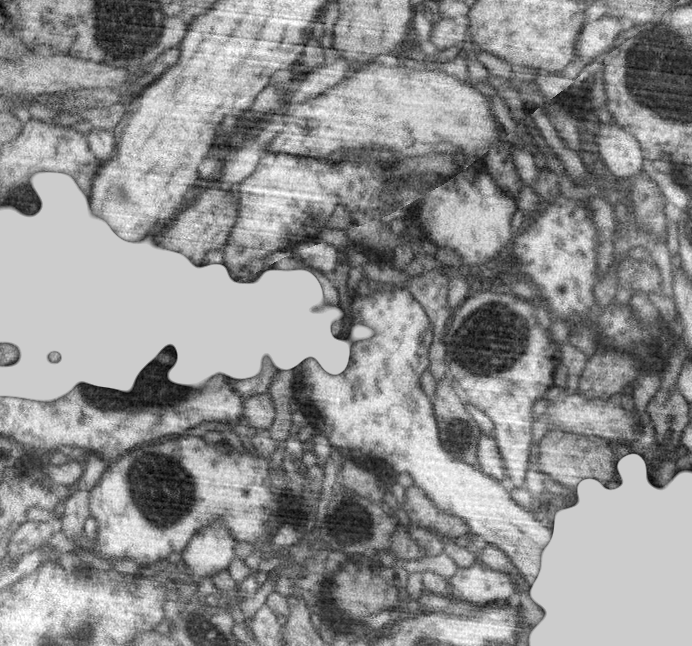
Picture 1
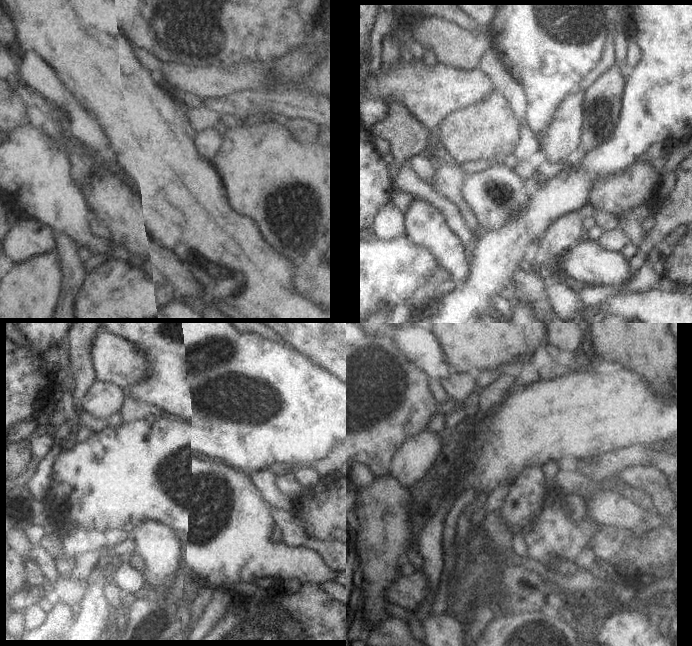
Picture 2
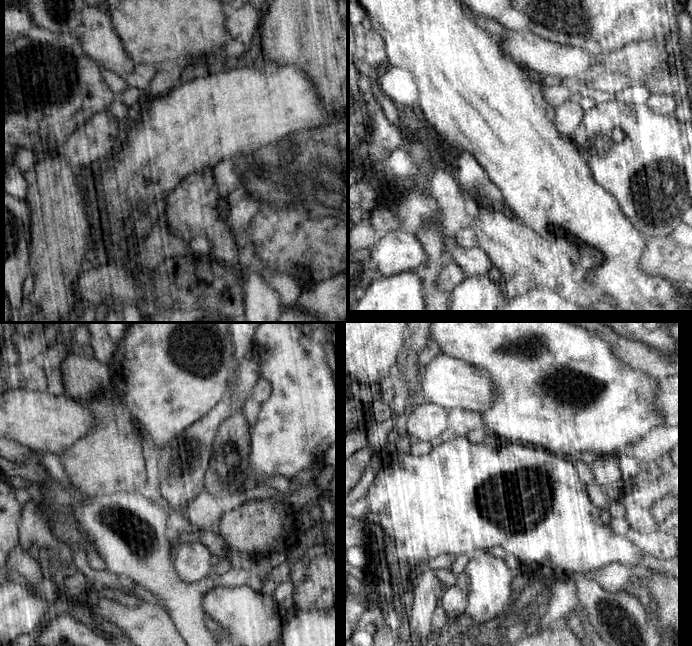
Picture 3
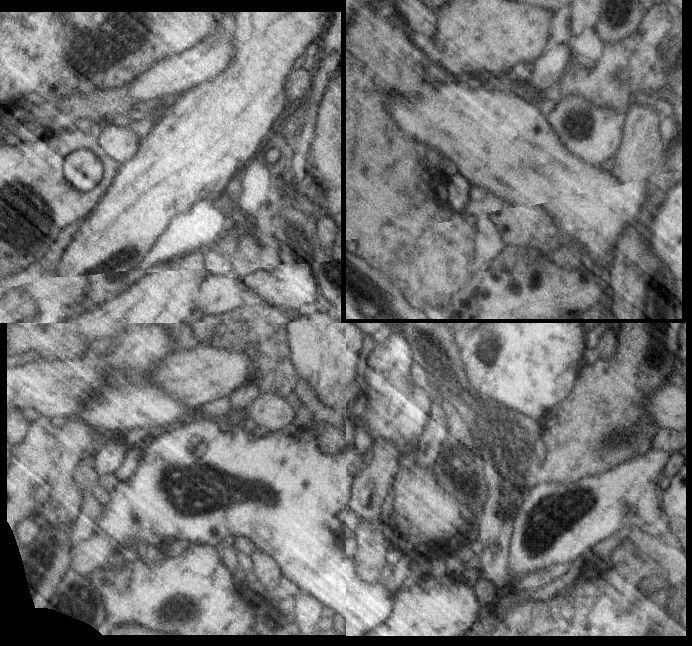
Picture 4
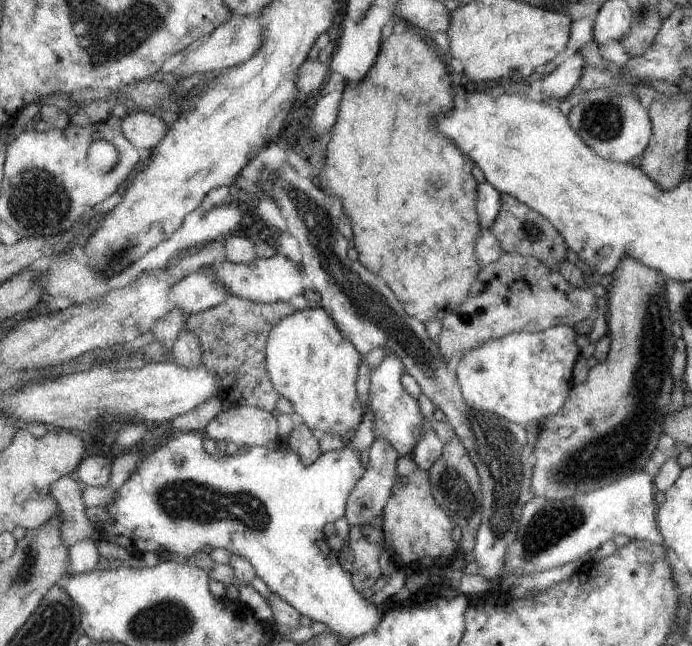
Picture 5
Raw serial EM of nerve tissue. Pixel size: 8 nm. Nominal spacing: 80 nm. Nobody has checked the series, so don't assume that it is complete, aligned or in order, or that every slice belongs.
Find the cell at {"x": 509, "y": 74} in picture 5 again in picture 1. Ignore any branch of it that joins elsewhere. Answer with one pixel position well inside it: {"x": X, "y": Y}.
{"x": 539, "y": 30}

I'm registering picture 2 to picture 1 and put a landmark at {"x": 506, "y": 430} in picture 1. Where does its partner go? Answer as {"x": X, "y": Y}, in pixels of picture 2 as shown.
{"x": 556, "y": 103}

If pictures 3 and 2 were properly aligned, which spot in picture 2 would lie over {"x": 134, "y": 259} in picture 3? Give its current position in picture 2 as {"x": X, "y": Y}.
{"x": 458, "y": 568}

